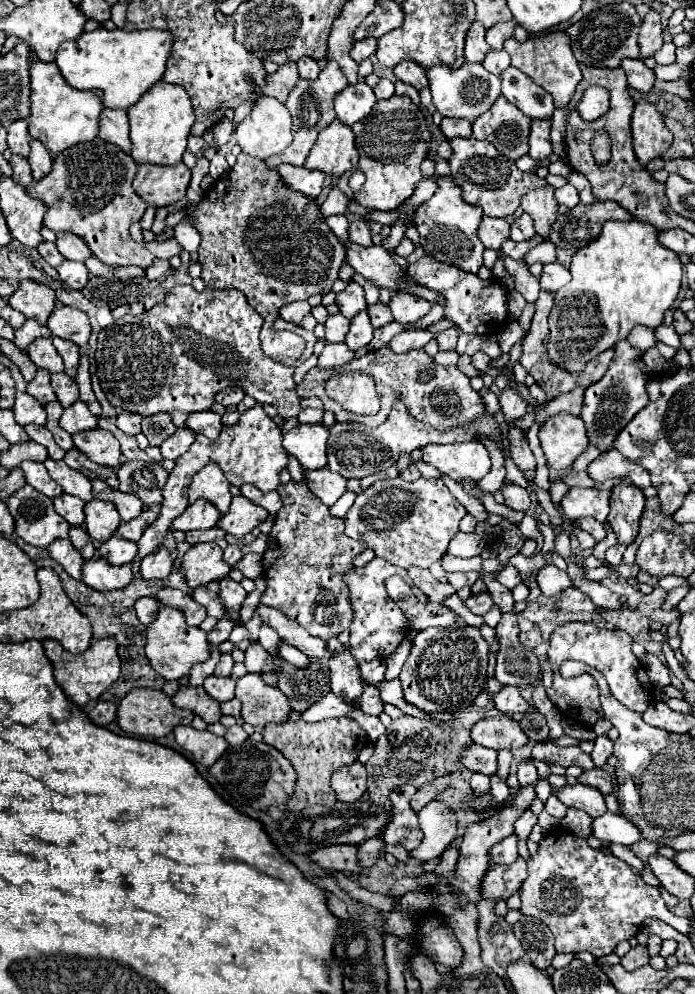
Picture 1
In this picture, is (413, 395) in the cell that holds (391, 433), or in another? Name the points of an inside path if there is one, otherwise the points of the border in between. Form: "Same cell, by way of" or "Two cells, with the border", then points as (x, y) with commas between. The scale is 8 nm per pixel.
Two cells, with the border (365, 425), (377, 428), (385, 424), (390, 420), (388, 414), (397, 401), (402, 401), (405, 409), (408, 409), (408, 412), (416, 420), (429, 424)

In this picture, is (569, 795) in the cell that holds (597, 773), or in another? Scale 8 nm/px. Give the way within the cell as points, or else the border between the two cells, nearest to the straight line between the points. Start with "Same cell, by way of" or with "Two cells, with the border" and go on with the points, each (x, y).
Two cells, with the border (578, 783), (585, 784), (586, 786), (593, 787), (593, 789), (599, 790), (605, 797)

